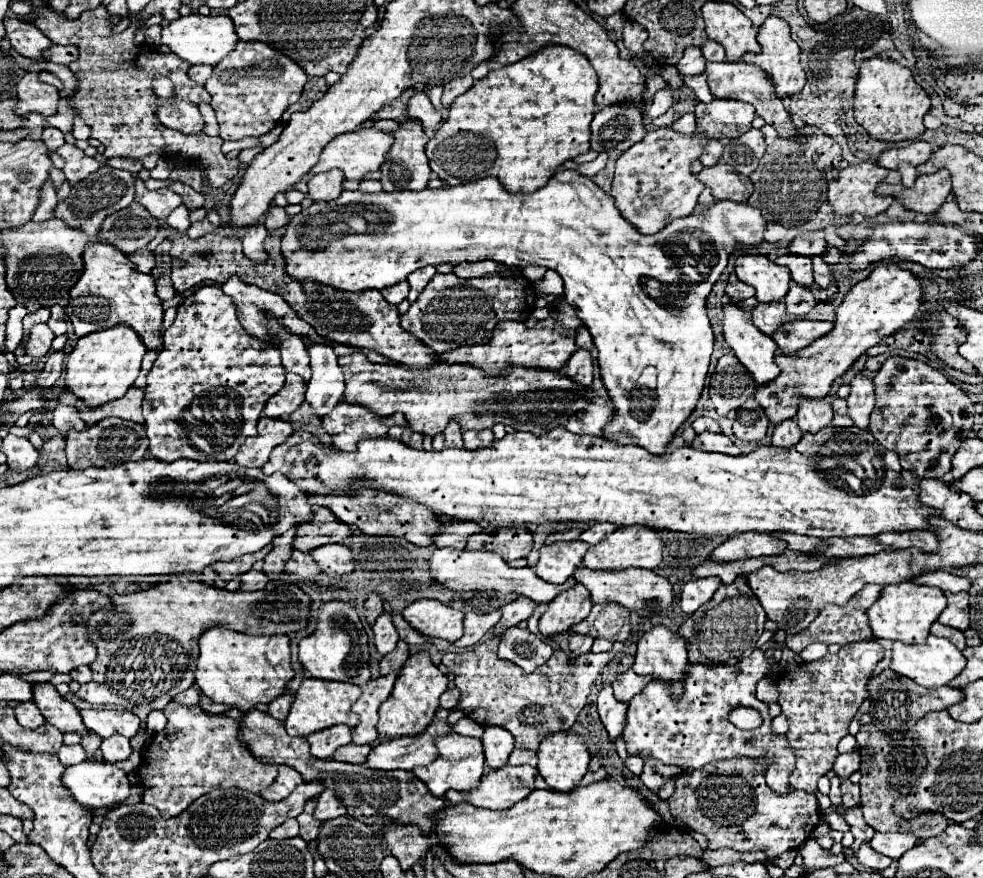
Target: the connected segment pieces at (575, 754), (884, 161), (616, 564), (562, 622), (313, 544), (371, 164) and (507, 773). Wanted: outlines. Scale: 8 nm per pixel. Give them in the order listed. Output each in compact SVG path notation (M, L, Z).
M575 732L547 734L537 748L537 770L551 790L571 792L587 772L591 754Z
M915 140L909 146L893 148L893 150L883 152L881 158L879 158L879 166L887 168L887 170L897 170L903 176L901 184L905 184L909 188L909 186L913 186L913 182L919 176L917 166L927 162L931 158L931 154L933 154L931 144Z
M625 526L617 528L609 536L605 536L599 544L591 546L583 558L583 564L591 570L625 570L625 568L645 568L653 570L661 562L663 540L661 532L651 530L647 526Z
M577 584L547 604L547 612L543 612L543 616L539 618L539 632L545 638L563 634L573 624L585 620L591 606L593 604L589 600L589 592L585 590L585 586Z
M317 508L311 522L301 524L297 536L293 540L293 548L301 552L311 552L325 544L341 544L347 536L351 536L351 528L343 522L337 522L329 508Z
M357 128L353 132L339 134L337 138L333 138L333 142L329 142L329 146L325 146L319 162L313 166L313 170L309 170L307 178L315 176L319 172L329 172L333 168L339 168L345 174L345 180L363 180L363 176L367 172L379 170L381 162L385 162L385 156L387 156L391 144L393 144L393 136L387 132L381 132L377 128Z
M503 766L499 770L491 770L481 778L481 784L471 792L455 792L449 790L445 800L449 804L469 802L479 808L489 810L507 810L513 804L521 802L535 790L535 766Z

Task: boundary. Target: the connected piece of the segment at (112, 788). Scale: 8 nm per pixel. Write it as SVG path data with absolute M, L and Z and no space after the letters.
M81 762L63 776L71 796L89 808L113 808L129 798L131 782L123 770L107 762Z

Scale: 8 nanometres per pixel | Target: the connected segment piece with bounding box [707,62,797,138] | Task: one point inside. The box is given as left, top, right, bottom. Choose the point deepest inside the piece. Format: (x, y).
(737, 80)

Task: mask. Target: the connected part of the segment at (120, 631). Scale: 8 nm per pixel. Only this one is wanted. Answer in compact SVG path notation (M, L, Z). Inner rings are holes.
M163 582L155 584L149 590L133 592L133 594L115 594L111 598L113 608L97 610L89 616L87 630L89 640L97 648L97 658L91 662L93 680L83 684L77 692L79 698L93 704L115 704L125 706L133 714L147 720L149 712L163 710L179 692L187 690L195 682L195 662L199 656L197 640L211 626L231 628L235 632L245 634L293 634L303 630L309 622L309 596L299 588L287 592L227 592L201 582Z

